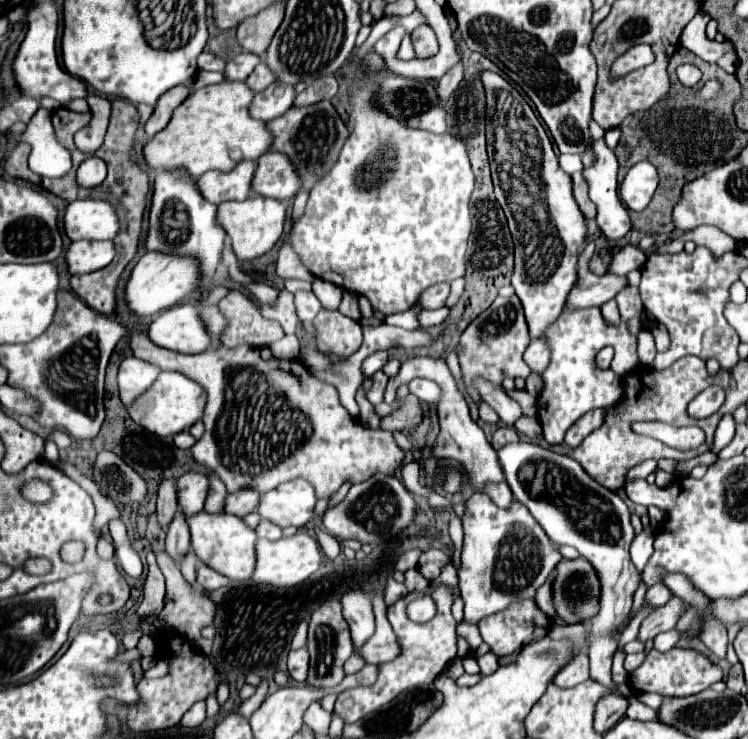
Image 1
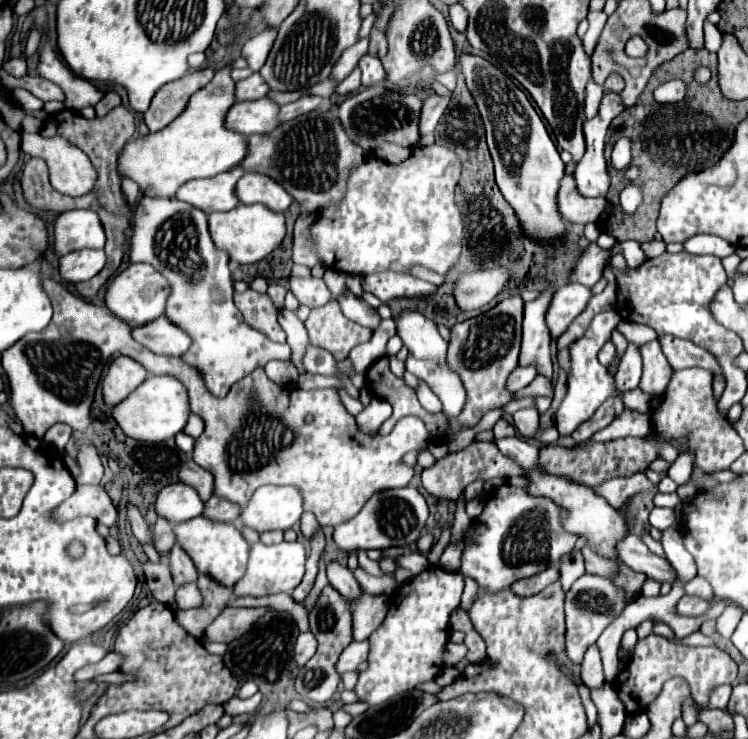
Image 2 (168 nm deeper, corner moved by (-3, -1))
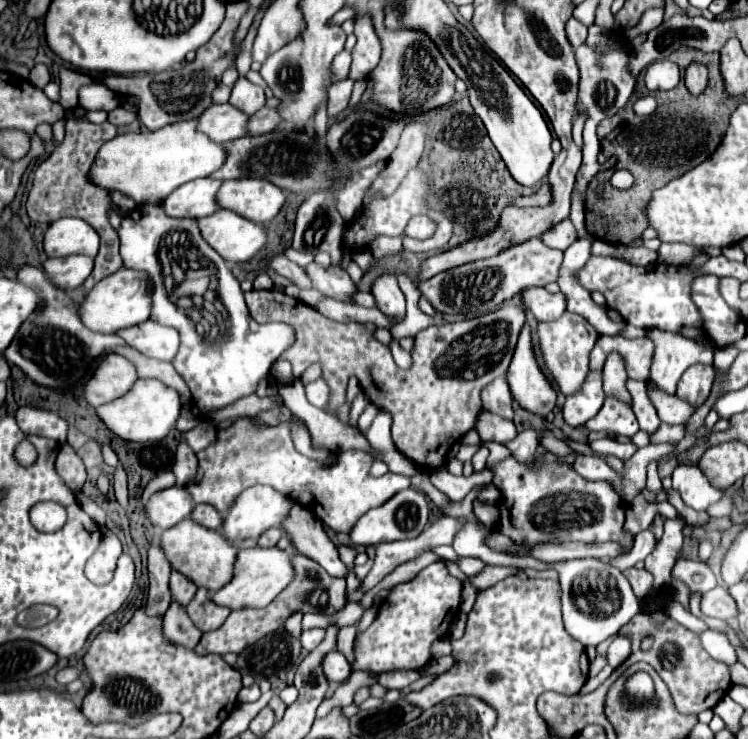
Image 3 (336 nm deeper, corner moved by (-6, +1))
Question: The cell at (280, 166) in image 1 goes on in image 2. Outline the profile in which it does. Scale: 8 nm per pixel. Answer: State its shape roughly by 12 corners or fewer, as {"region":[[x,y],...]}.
{"region":[[245,173],[237,199],[283,213],[293,197],[277,181]]}

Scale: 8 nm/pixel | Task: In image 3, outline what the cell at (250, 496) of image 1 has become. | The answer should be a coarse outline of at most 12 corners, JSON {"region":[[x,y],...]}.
{"region":[[196,505],[192,519],[208,529],[222,529],[220,511]]}

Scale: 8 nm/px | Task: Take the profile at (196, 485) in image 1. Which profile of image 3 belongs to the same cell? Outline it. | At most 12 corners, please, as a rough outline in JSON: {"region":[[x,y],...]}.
{"region":[[168,487],[148,501],[148,519],[170,529],[194,511],[188,491]]}

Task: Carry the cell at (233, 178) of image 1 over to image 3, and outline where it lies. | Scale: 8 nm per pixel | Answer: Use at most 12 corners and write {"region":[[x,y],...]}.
{"region":[[194,179],[172,191],[164,211],[172,217],[216,213],[224,181]]}

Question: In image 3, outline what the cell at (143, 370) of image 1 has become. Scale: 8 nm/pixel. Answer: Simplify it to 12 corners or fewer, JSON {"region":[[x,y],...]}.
{"region":[[118,353],[102,357],[86,385],[100,407],[130,391],[136,367]]}

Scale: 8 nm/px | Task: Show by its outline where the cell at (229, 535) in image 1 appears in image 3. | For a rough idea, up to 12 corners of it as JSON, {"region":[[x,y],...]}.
{"region":[[190,517],[164,531],[172,567],[216,593],[238,547]]}

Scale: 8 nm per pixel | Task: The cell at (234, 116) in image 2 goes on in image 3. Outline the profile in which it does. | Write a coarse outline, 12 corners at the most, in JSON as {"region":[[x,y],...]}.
{"region":[[230,103],[210,105],[200,131],[226,143],[248,135],[250,115]]}

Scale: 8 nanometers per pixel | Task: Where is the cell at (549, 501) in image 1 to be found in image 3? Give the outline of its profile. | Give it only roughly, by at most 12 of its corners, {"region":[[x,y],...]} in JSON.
{"region":[[488,411],[476,421],[482,441],[506,443],[518,435],[512,421]]}

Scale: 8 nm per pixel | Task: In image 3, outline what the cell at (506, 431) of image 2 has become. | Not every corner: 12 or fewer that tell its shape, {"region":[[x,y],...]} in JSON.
{"region":[[506,377],[484,387],[486,411],[504,419],[514,417]]}

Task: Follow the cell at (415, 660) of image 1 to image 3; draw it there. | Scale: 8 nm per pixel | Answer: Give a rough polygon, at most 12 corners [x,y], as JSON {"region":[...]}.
{"region":[[432,563],[396,585],[356,637],[374,675],[424,669],[462,583]]}

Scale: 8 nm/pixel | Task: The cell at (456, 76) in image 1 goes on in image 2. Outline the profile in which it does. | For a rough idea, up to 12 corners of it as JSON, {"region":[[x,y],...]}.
{"region":[[431,93],[421,107],[419,147],[433,145],[433,131],[449,97]]}

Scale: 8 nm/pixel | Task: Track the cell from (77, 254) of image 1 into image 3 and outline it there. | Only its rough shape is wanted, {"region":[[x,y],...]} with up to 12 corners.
{"region":[[88,255],[46,259],[44,271],[60,289],[80,287],[94,269]]}

